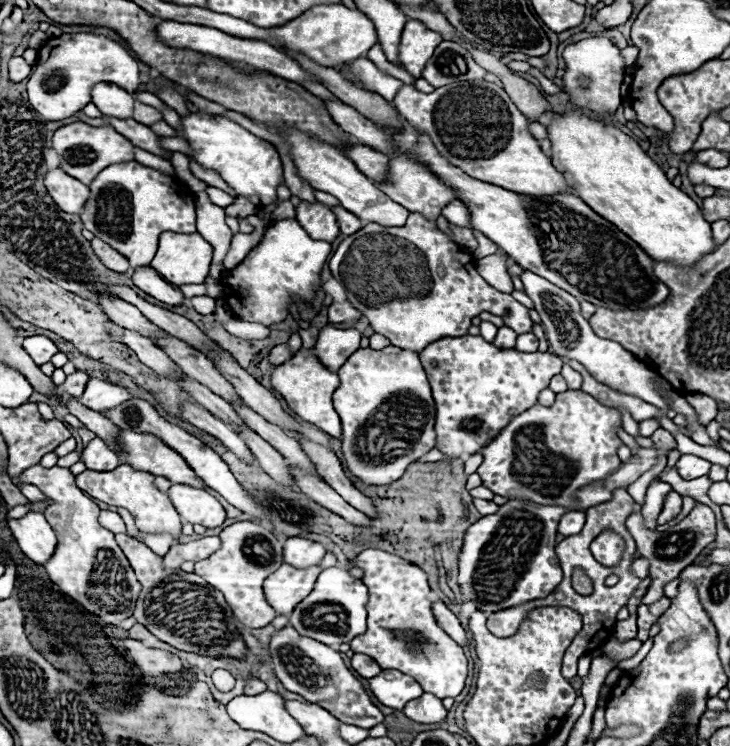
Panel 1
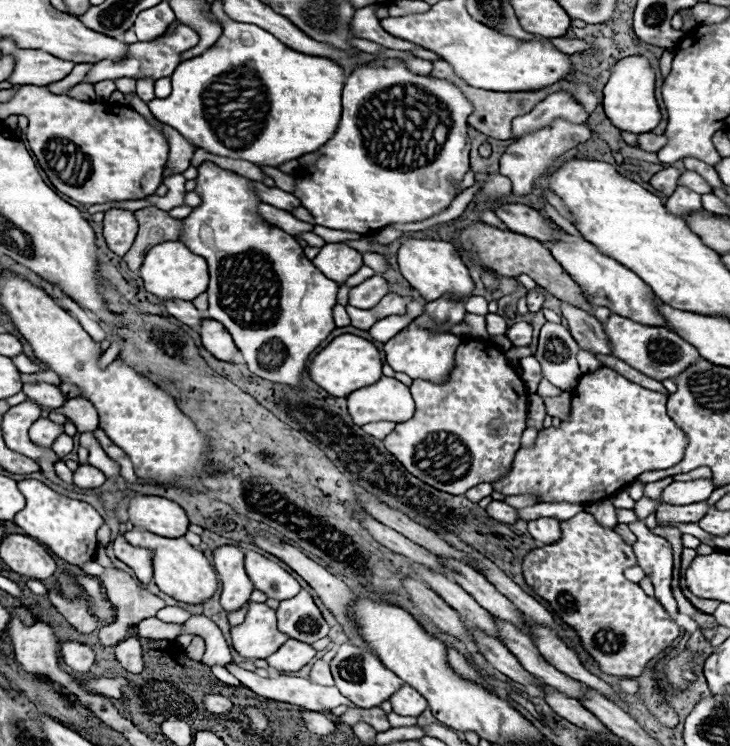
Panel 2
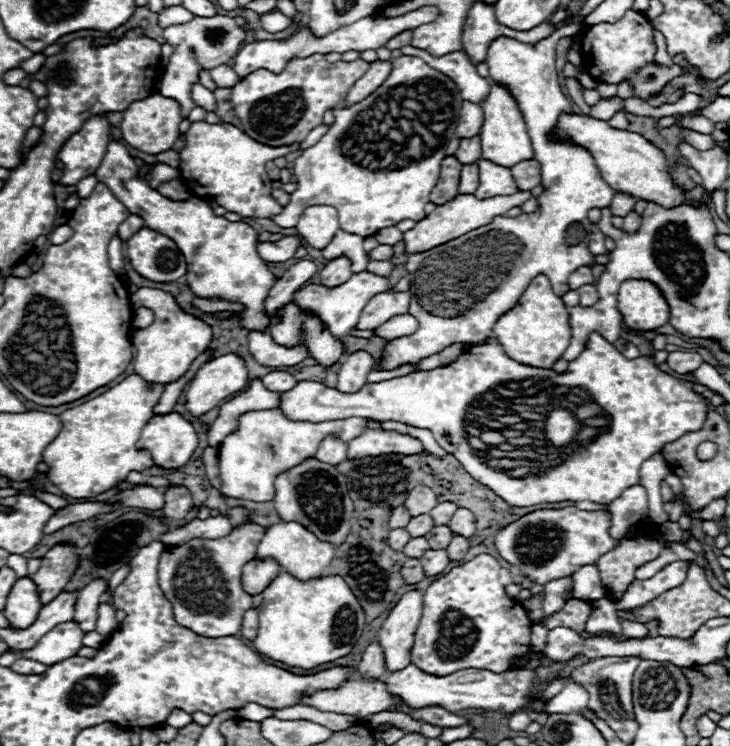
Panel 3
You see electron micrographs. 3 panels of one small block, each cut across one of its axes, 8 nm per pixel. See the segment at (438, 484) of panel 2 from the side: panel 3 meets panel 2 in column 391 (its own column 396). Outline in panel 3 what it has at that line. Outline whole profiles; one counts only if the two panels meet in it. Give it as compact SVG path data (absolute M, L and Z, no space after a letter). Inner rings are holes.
M370 422L368 430L360 438L354 438L348 444L348 458L364 458L364 456L376 456L376 454L390 454L390 452L396 452L396 454L416 454L416 452L422 452L422 444L416 442L414 438L380 430L380 426L376 422Z

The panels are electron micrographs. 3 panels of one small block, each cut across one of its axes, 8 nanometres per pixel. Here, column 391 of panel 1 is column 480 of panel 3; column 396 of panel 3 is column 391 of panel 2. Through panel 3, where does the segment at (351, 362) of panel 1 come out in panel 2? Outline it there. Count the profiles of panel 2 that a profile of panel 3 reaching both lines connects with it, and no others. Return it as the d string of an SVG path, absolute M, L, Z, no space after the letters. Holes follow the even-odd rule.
M382 376L376 384L348 396L348 412L358 426L370 422L404 422L414 416L414 400L408 386Z

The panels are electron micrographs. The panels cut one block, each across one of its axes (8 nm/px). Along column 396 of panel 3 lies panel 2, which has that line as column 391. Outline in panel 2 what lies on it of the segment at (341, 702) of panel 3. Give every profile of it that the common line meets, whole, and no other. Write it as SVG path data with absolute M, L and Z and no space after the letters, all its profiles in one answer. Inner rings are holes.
M404 686L402 690L398 690L390 698L390 702L394 706L394 712L400 716L420 716L428 708L426 698L410 686Z

